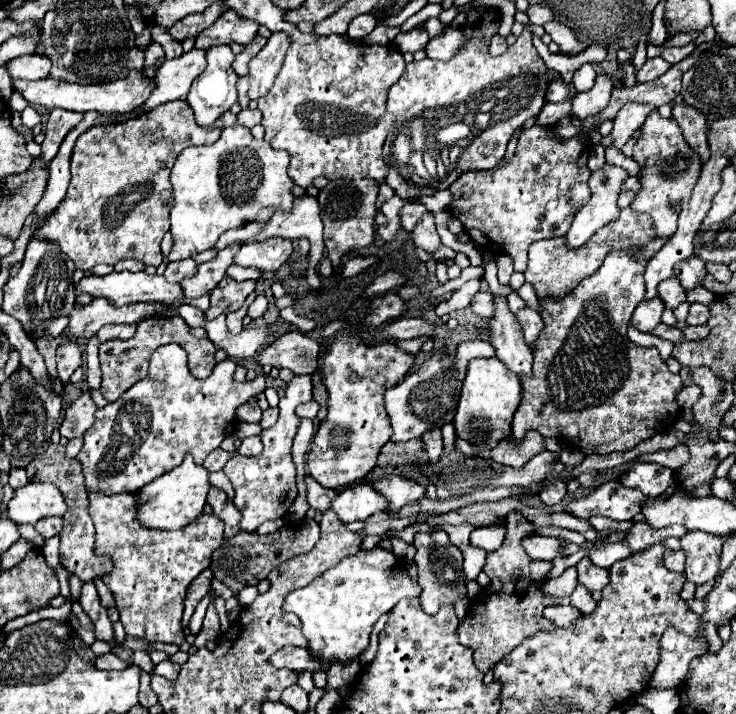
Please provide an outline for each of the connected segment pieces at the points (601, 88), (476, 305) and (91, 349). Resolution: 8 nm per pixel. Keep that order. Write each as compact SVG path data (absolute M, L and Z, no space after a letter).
M598 74L596 84L594 84L594 88L590 92L574 96L574 100L572 100L572 116L582 120L586 116L602 112L608 106L612 90L614 90L612 78L608 74Z
M478 292L478 294L472 298L470 308L472 308L478 316L482 316L484 320L492 318L492 316L494 316L494 298L492 298L492 294L490 294L490 292Z
M90 338L86 344L86 382L90 390L100 388L100 364L98 364L98 338Z

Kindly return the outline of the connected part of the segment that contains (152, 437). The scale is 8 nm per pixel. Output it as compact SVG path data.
M166 344L154 350L148 376L138 384L134 384L130 390L126 390L116 402L110 402L108 406L100 408L96 412L96 422L82 436L84 446L76 458L82 464L88 494L104 492L110 496L120 492L136 492L142 486L146 486L150 480L180 466L186 454L192 454L194 462L202 464L204 458L212 450L216 450L226 436L234 432L236 408L244 404L248 398L264 392L266 388L265 375L257 376L251 381L236 382L234 370L236 370L236 360L226 358L224 362L216 364L208 378L201 380L188 372L187 354L178 344Z

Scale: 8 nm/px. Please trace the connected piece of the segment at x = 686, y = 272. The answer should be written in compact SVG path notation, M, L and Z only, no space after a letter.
M692 256L686 258L682 262L678 262L674 266L674 274L680 280L680 284L684 286L684 290L692 290L700 284L700 280L706 276L706 268L704 268L704 260Z

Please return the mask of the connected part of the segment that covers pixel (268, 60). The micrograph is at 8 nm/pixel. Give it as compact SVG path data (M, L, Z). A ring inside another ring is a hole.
M278 32L268 38L268 44L258 52L258 56L250 62L250 90L248 96L252 100L258 100L260 96L266 96L270 90L270 84L274 82L276 74L280 72L282 60L286 56L290 44L290 36Z

